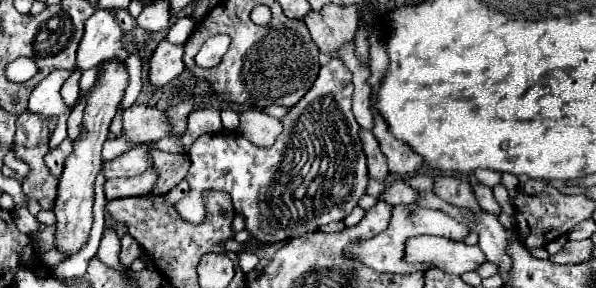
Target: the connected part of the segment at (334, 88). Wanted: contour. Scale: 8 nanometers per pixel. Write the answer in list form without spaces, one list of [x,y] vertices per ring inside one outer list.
[[[330,60],[320,68],[314,86],[308,94],[290,108],[288,116],[282,120],[284,132],[278,136],[274,146],[258,148],[250,144],[242,136],[226,136],[226,134],[204,134],[190,148],[188,156],[192,166],[188,170],[190,194],[176,204],[180,216],[192,224],[202,220],[202,190],[226,190],[232,196],[232,204],[236,212],[244,214],[246,228],[260,242],[280,242],[290,240],[294,236],[302,236],[306,232],[316,230],[322,224],[332,220],[344,220],[356,206],[358,200],[366,194],[368,184],[368,166],[362,150],[362,142],[358,136],[358,122],[354,120],[352,108],[352,72],[340,62]]]

